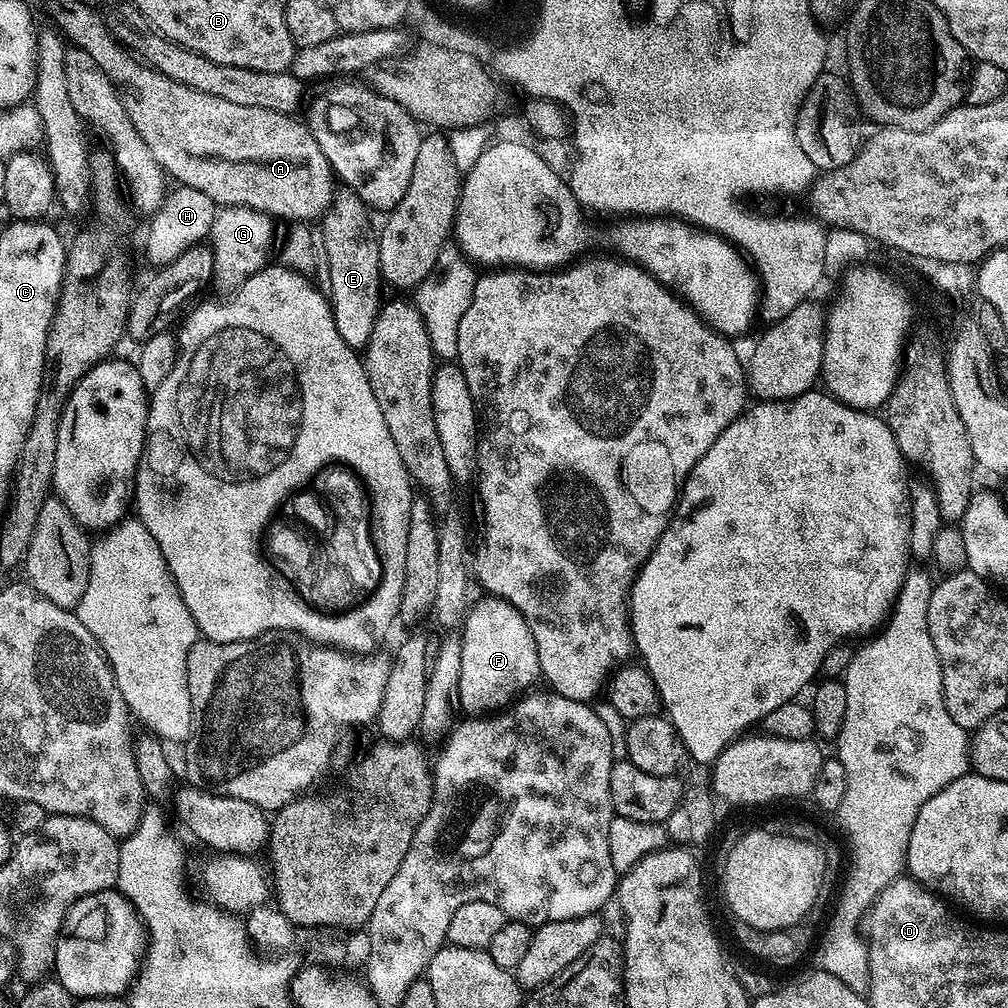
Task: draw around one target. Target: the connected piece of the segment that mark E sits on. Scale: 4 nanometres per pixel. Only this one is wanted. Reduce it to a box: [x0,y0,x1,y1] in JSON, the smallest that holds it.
[322,195,382,350]

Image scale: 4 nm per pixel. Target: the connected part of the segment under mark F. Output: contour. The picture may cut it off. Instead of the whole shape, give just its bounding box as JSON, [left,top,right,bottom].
[456,595,541,718]

